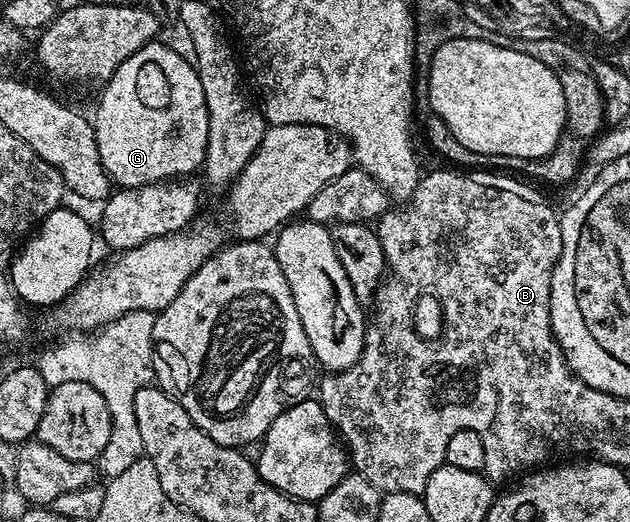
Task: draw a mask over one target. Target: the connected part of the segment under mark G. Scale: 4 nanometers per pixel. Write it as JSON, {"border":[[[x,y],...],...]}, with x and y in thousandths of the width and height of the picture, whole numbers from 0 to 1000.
{"border":[[[256,77],[237,79],[203,113],[167,157],[156,211],[146,216],[156,303],[183,356],[219,362],[225,354],[246,354],[251,347],[295,343],[322,322],[330,282],[330,205],[324,167],[317,167],[314,134],[276,94],[256,86]]]}

